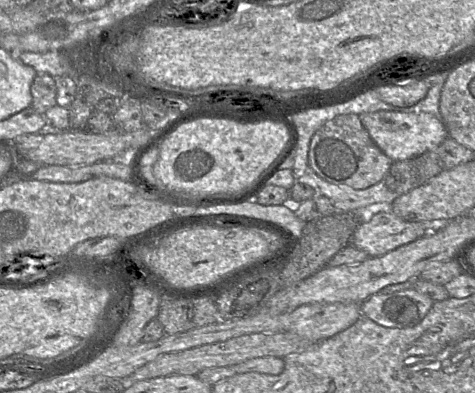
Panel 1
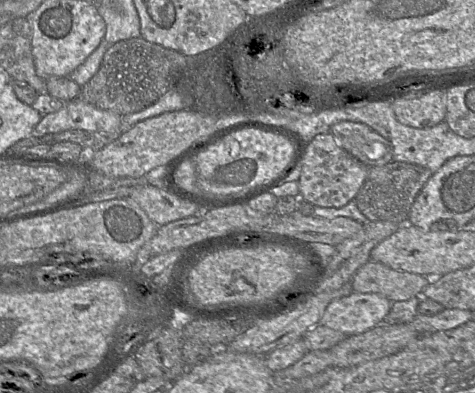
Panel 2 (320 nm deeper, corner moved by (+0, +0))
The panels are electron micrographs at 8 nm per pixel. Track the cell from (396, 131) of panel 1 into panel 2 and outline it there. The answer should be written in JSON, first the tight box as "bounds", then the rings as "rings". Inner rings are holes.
{"bounds":[330,121,393,166],"rings":[[[340,121],[330,128],[338,145],[366,166],[383,166],[393,161],[391,143],[368,125]]]}

